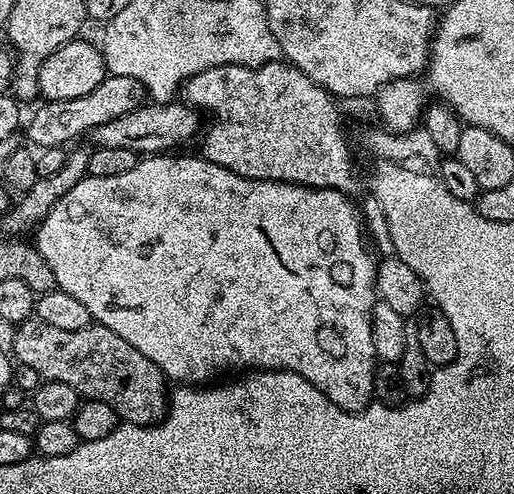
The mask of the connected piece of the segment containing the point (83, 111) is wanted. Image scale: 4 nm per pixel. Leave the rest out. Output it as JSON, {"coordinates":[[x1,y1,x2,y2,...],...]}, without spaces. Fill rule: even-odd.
{"coordinates":[[106,74,105,79,99,81,99,85,95,85,95,89,91,89,91,93,83,93,83,97,71,97,71,101,51,99,42,102,40,104,42,107,30,119,28,116,27,127,29,123,30,139,28,142,37,149,65,147,72,144,75,141,72,139,77,138,80,134,86,136,92,132,93,128,136,111,146,102,146,99,145,86,139,81,135,81,135,77]]}

